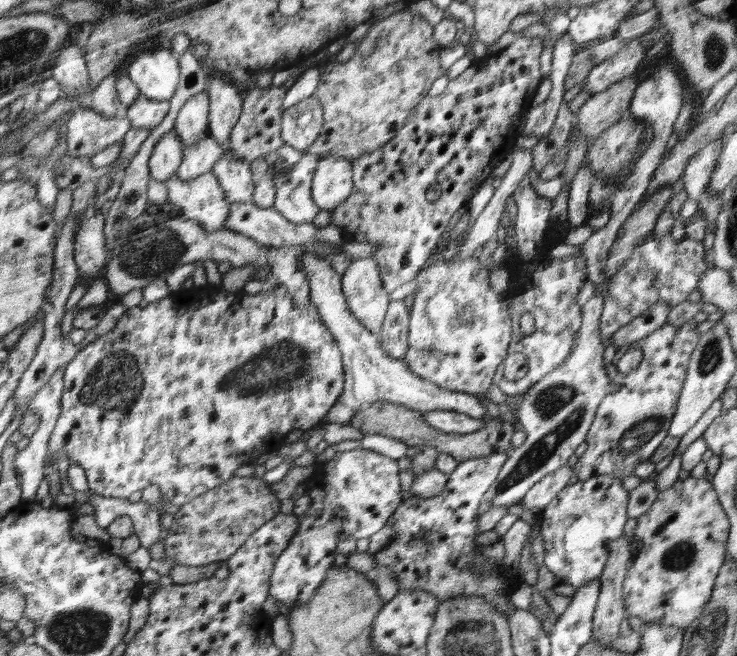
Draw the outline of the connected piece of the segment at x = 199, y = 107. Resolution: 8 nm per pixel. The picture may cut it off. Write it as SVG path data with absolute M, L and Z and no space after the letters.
M203 91L188 99L177 118L175 129L185 146L196 144L210 131L210 98Z

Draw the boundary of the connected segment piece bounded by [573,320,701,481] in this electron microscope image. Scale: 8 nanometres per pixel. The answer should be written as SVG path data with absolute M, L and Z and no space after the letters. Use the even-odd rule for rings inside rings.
M695 320L685 322L680 326L667 322L637 343L625 344L617 348L612 362L606 365L606 372L608 380L612 384L620 384L620 388L602 399L586 435L585 441L588 447L582 456L578 457L578 461L573 467L574 480L588 480L598 475L612 475L623 479L625 476L632 476L638 464L650 459L655 454L660 443L667 438L666 432L668 432L674 420L675 412L678 410L678 400L682 394L683 384L686 382L691 354L698 346L701 337L701 333L698 332L698 325L699 323ZM637 347L642 350L642 361L638 367L628 373L619 373L616 369L616 363L620 357L625 352L636 350Z

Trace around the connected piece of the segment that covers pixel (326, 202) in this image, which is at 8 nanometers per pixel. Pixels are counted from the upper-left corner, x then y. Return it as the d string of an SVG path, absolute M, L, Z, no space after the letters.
M323 157L314 171L311 184L312 200L321 211L339 207L354 190L354 166L351 159Z

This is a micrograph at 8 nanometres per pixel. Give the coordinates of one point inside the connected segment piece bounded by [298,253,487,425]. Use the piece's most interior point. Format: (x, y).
(370, 374)

